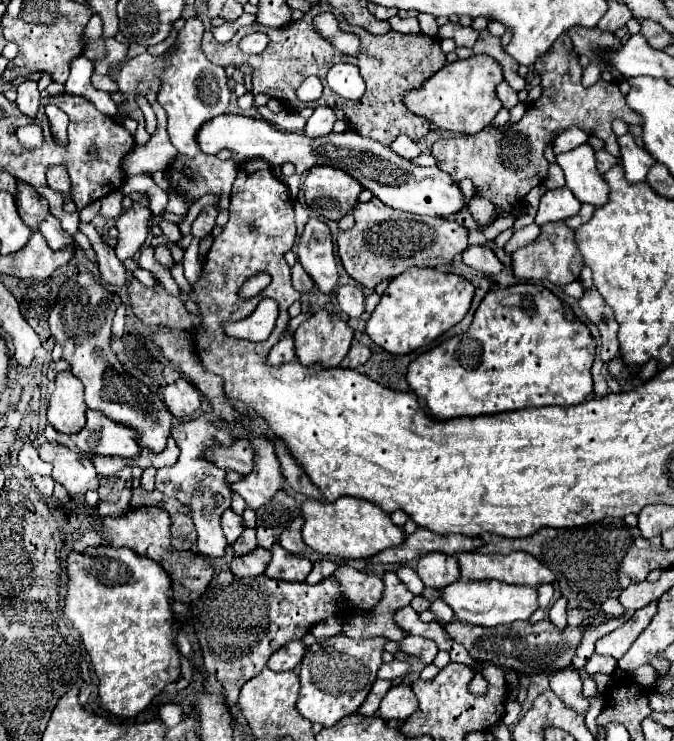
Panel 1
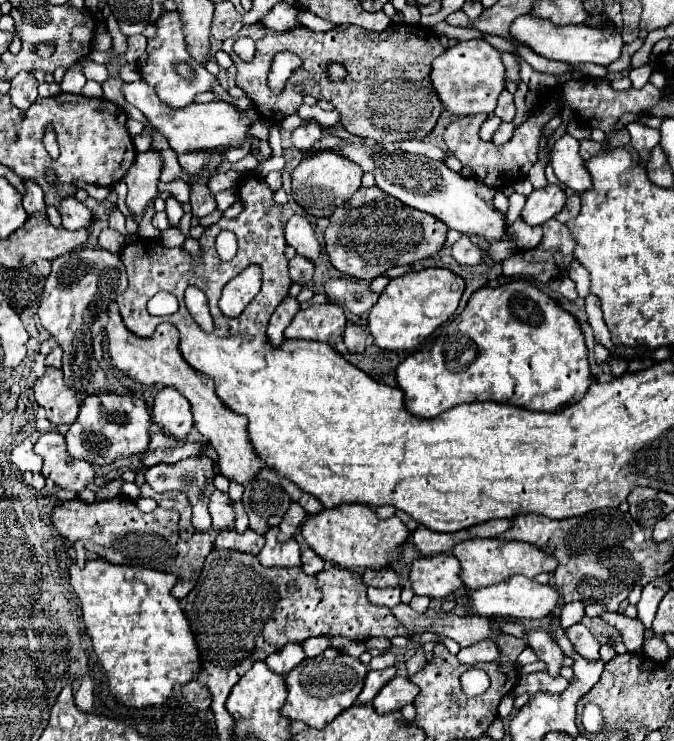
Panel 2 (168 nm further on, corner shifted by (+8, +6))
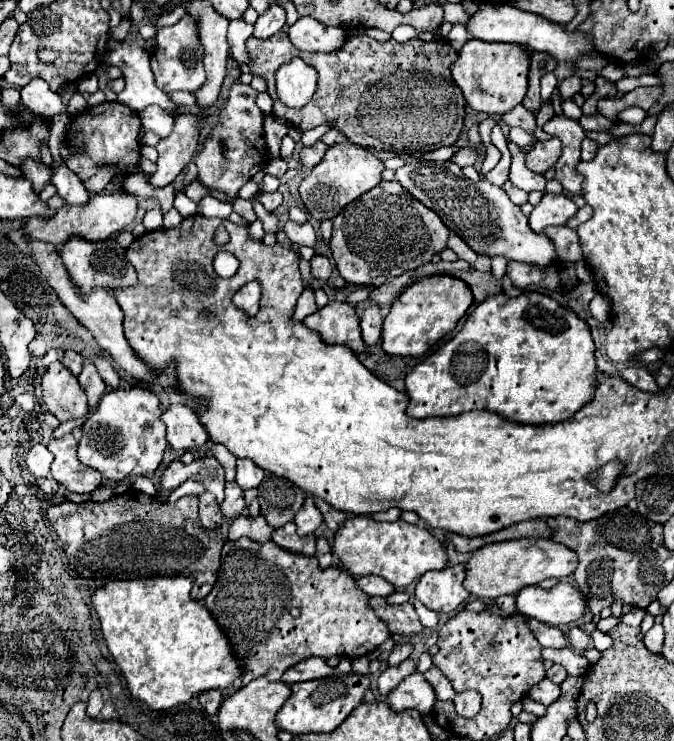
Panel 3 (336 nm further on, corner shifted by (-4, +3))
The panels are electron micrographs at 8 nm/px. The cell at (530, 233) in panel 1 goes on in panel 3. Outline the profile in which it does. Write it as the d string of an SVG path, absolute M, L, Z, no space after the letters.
M566 225L564 227L548 227L548 229L544 229L544 235L548 235L552 239L552 243L556 245L558 257L562 261L576 263L584 257L576 229L568 229Z

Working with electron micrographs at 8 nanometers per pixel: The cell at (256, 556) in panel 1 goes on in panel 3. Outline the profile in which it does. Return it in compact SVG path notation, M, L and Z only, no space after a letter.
M240 515L232 521L230 531L228 531L228 539L236 541L240 537L250 537L258 543L270 541L272 535L272 527L266 523L266 519L262 515L258 517L248 517L248 515Z

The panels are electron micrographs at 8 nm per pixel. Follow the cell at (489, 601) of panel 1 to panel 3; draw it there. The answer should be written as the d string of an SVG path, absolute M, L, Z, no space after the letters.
M560 581L552 589L542 589L538 585L524 587L516 597L522 615L554 627L582 619L586 611L586 599L582 599L582 593L568 581Z

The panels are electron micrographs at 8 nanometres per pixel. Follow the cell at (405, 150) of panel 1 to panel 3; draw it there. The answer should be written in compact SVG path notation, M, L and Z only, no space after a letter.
M464 147L464 149L460 149L460 151L452 157L452 161L454 161L456 165L460 165L460 167L466 167L466 165L474 165L478 157L480 157L480 149Z

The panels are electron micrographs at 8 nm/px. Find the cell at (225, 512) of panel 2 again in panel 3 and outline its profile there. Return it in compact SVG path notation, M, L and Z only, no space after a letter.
M232 481L232 483L226 483L226 499L222 501L222 513L224 517L228 519L234 519L238 515L244 513L244 493L242 489Z

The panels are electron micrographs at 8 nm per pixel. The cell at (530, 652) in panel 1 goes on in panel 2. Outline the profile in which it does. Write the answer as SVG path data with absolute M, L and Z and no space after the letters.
M398 604L392 608L392 614L404 622L414 634L436 634L438 638L452 638L464 646L472 646L480 640L494 640L494 628L490 618L482 616L458 616L454 612L442 612L428 608L426 612L414 612L410 604Z

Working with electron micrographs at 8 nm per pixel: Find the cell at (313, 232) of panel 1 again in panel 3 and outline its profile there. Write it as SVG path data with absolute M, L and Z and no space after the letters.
M286 221L284 223L284 233L290 239L290 243L298 243L298 245L308 245L308 247L316 247L316 233L312 229L310 223L296 223L296 221Z

